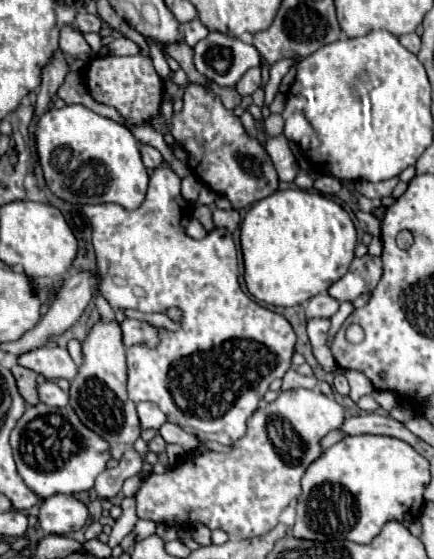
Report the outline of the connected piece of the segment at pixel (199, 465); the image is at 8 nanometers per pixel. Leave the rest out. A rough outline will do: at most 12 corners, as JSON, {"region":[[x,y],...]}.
{"region":[[281,391],[229,453],[151,473],[137,517],[263,535],[343,407]]}

